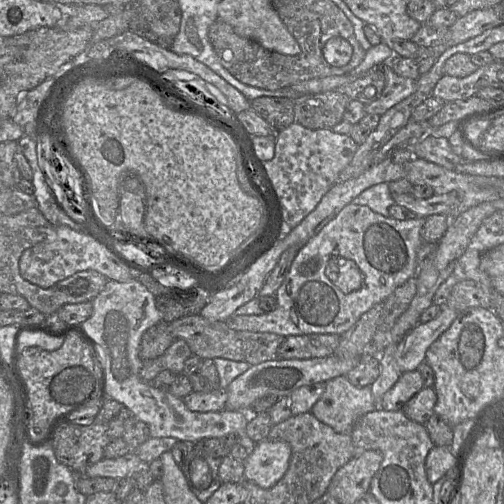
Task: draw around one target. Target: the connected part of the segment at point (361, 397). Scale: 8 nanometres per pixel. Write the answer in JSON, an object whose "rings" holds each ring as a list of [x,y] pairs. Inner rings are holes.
{"rings":[[[338,376],[325,383],[325,390],[311,412],[335,432],[351,434],[357,420],[375,409],[370,386],[357,387],[346,376]]]}

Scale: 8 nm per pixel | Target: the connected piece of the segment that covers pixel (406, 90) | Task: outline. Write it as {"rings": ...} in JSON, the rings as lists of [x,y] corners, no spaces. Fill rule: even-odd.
{"rings":[[[382,64],[381,66],[385,75],[385,87],[377,100],[365,105],[366,114],[381,116],[417,89],[417,80],[397,75],[391,64]]]}

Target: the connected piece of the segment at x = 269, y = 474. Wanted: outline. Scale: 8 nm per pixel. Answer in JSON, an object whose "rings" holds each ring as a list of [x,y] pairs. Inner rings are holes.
{"rings":[[[263,439],[244,461],[244,480],[263,489],[273,487],[286,473],[290,464],[291,446],[283,440]]]}

